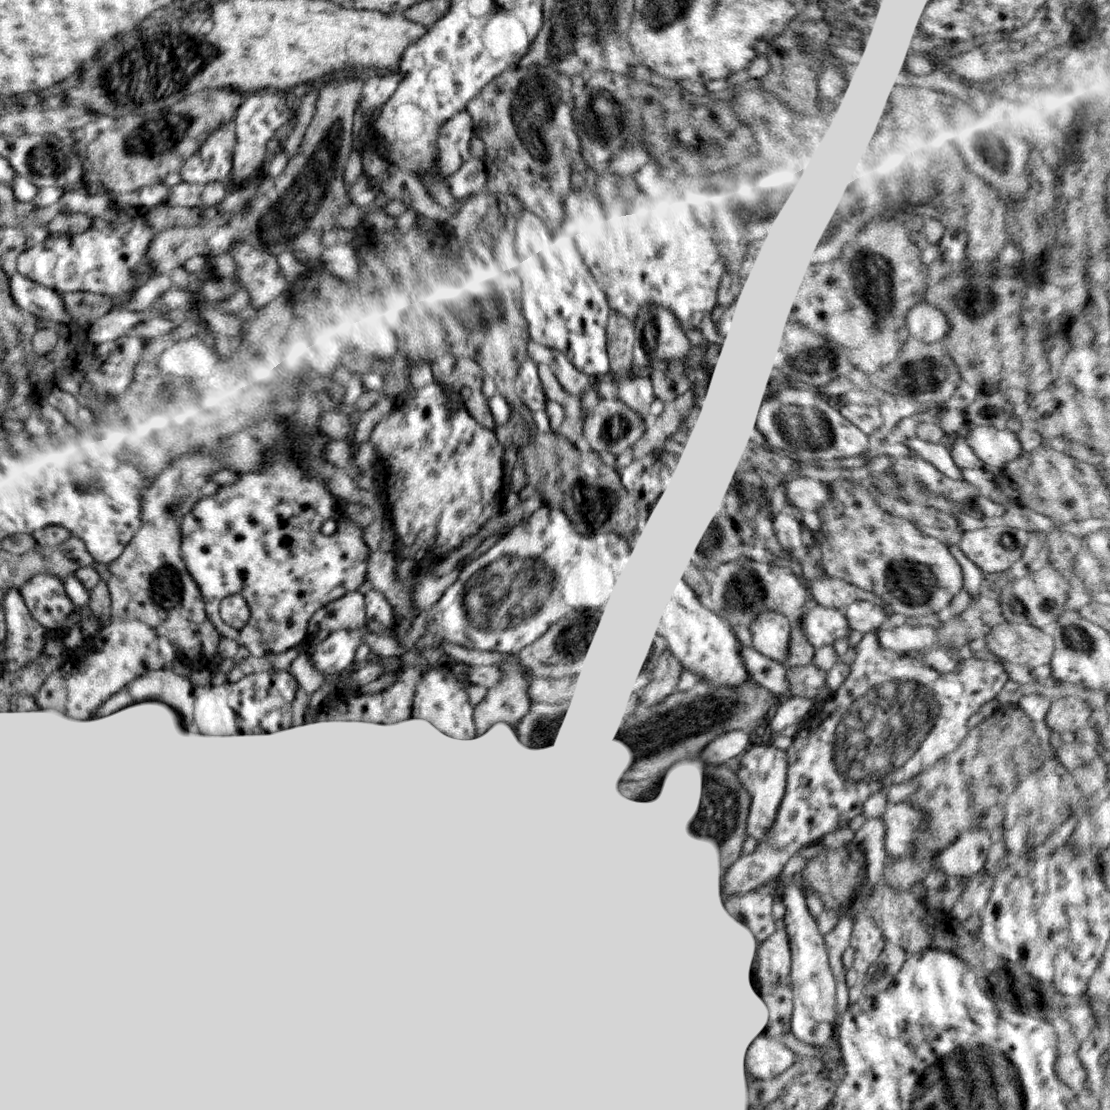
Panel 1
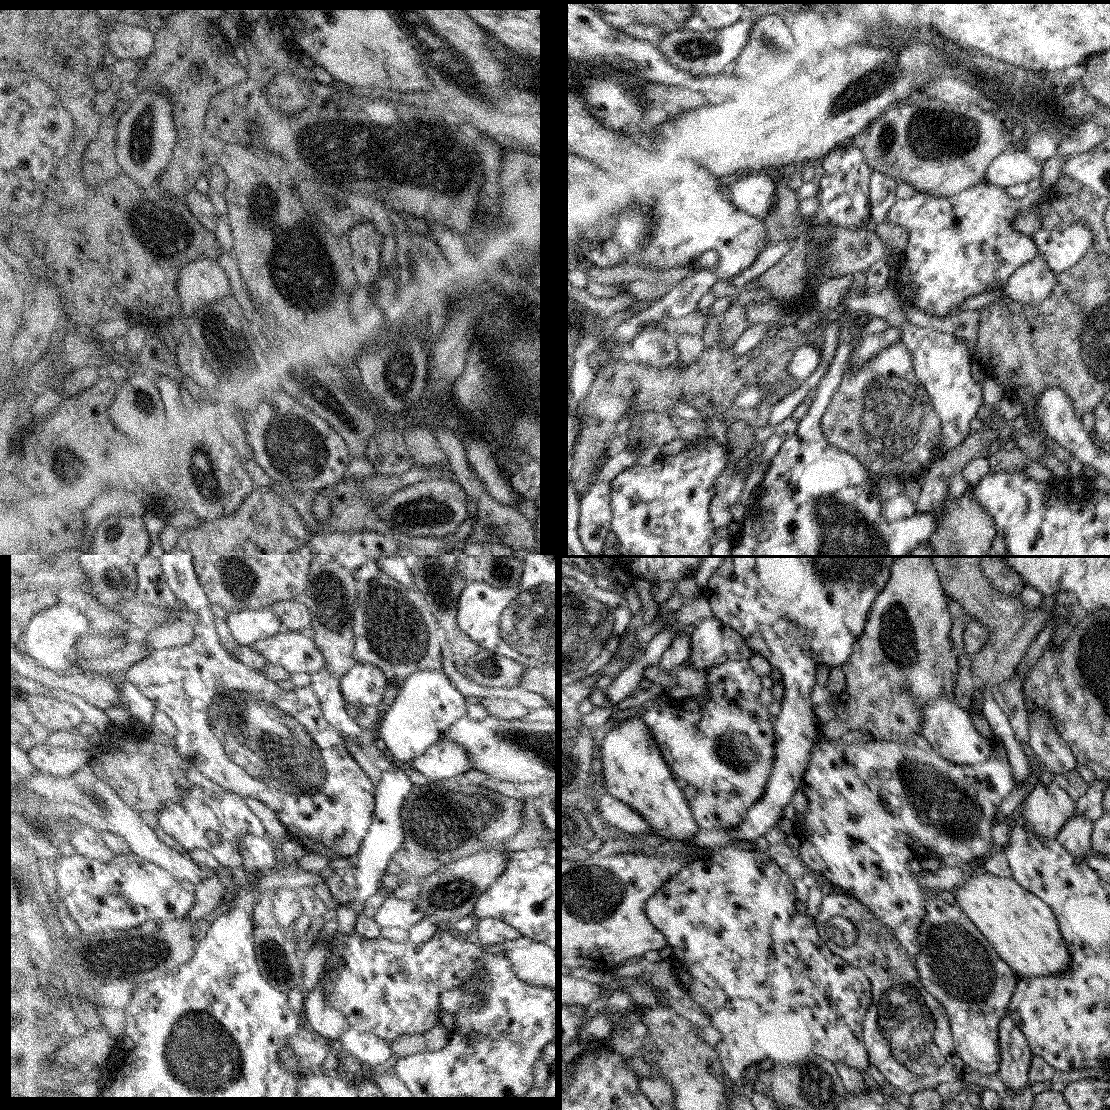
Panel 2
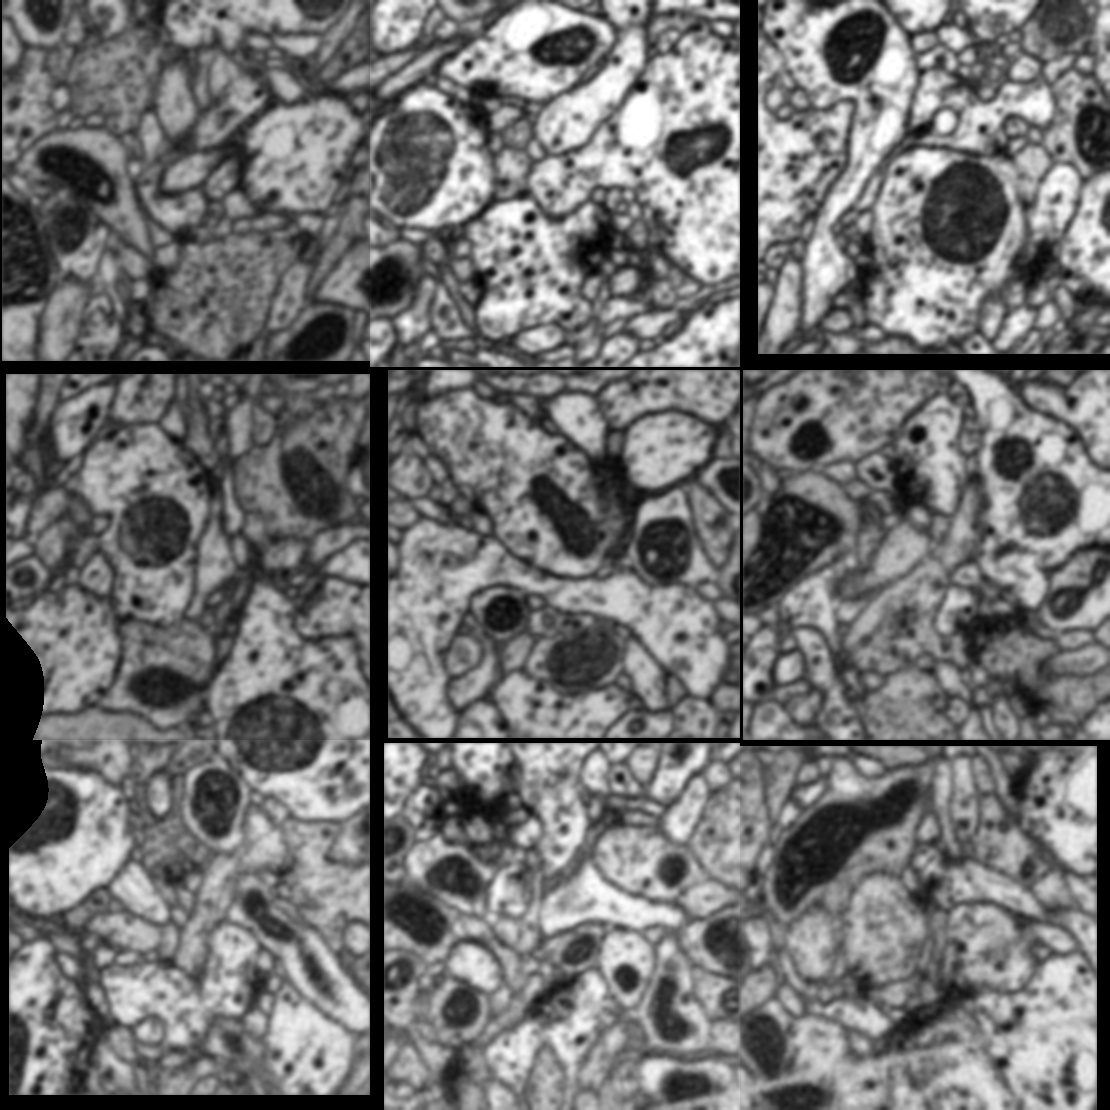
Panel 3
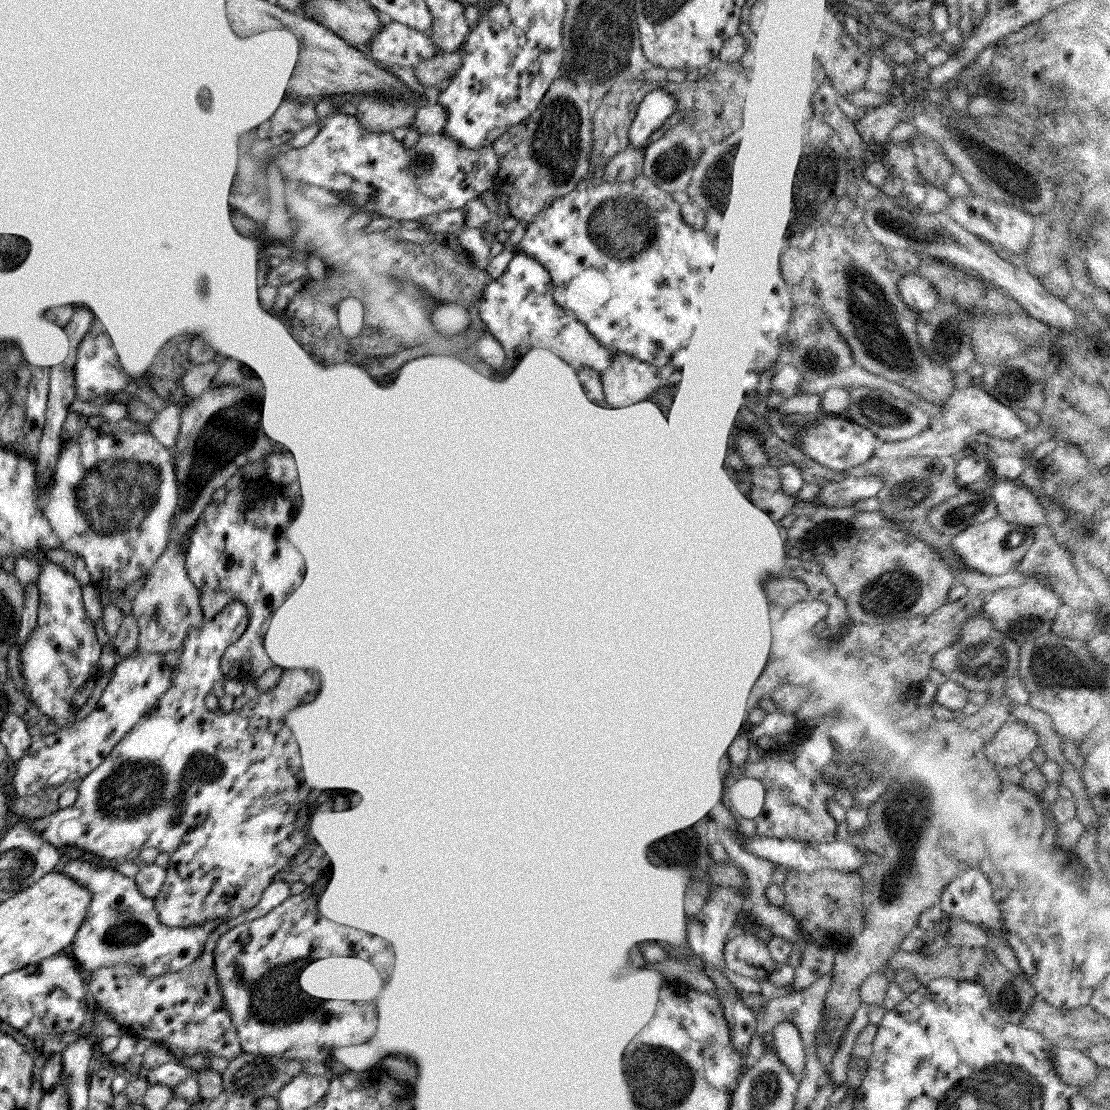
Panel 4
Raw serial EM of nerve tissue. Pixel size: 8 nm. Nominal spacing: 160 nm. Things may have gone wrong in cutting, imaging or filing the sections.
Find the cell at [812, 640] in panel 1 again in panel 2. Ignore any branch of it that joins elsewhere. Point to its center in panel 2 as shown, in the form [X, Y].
[296, 653]

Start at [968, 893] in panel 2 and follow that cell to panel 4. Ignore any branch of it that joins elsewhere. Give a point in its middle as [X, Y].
[25, 929]

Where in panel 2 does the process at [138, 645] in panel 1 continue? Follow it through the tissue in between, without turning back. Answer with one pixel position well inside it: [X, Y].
[946, 729]

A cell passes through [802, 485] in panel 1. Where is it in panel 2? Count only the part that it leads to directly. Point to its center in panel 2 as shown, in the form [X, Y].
[367, 554]

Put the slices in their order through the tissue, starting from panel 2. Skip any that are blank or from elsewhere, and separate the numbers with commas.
2, 1, 4, 3

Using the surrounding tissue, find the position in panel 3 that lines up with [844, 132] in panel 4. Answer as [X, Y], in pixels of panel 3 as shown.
[203, 917]

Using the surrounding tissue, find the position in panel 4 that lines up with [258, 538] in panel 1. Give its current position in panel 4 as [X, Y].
[249, 533]

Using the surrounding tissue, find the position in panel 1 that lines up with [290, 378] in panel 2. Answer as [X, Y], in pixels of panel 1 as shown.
[802, 370]

